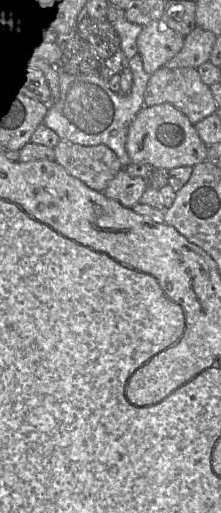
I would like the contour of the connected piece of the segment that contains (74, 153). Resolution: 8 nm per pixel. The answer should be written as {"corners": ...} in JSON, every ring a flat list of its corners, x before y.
{"corners":[[66,144,57,153,57,164,89,188,103,192,108,183,123,169,117,155,105,145]]}

